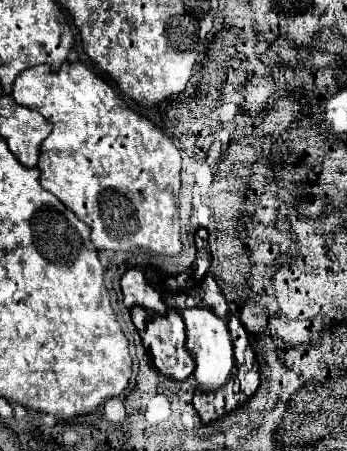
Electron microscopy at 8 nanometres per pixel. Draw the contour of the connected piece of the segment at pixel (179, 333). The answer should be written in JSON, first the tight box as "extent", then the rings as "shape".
{"extent":[131,308,193,382],"shape":[[[133,308],[131,318],[143,340],[147,354],[153,358],[155,368],[161,374],[167,374],[167,378],[173,378],[177,382],[183,382],[185,378],[189,378],[193,372],[193,358],[185,350],[185,324],[181,322],[181,314],[177,310],[169,310],[165,316],[161,316],[161,314],[153,314],[151,310]]]}

